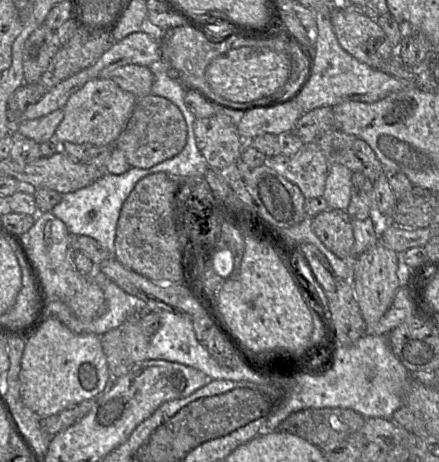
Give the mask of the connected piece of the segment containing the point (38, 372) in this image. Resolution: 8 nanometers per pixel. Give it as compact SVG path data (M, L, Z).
M48 317L40 329L26 340L19 381L23 404L40 417L48 417L85 400L97 398L108 389L111 383L111 374L102 350L101 337L94 333L74 333L56 317Z

